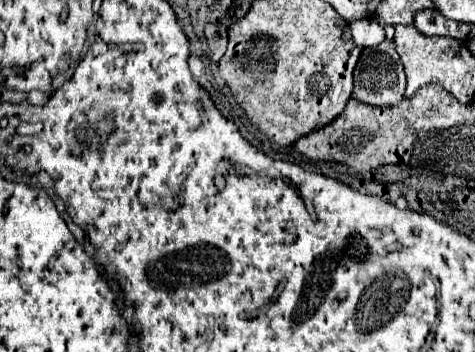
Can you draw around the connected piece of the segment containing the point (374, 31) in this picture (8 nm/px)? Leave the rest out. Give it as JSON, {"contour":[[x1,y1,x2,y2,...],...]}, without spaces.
{"contour":[[374,20,350,22,350,30,352,30,352,40,364,48,366,46,378,46,386,38,384,30]]}

